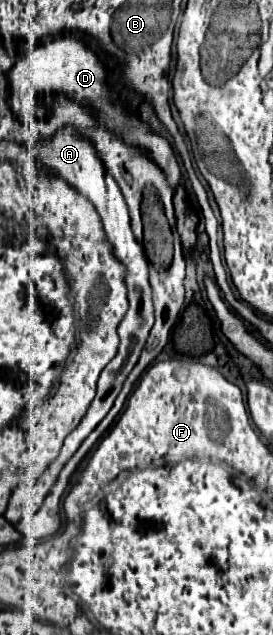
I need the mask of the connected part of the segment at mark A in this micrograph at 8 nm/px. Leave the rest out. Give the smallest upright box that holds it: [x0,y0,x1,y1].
[35,128,153,508]

